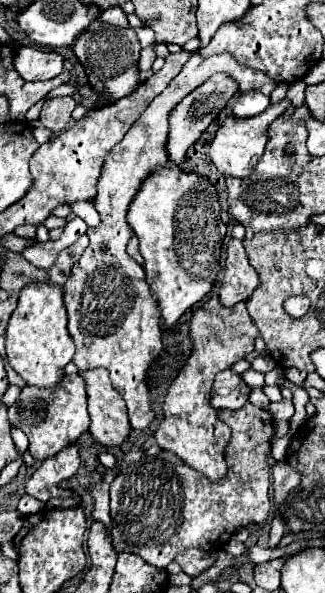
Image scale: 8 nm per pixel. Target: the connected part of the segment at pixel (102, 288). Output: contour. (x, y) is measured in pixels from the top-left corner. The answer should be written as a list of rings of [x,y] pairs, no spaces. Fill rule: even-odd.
[[[195,52],[187,64],[181,68],[181,72],[171,80],[171,84],[149,104],[149,108],[139,116],[139,120],[129,128],[129,132],[125,134],[125,138],[107,154],[105,158],[105,166],[101,170],[101,176],[99,176],[99,182],[97,182],[97,196],[93,198],[93,206],[95,210],[99,212],[101,216],[101,222],[99,226],[95,228],[89,228],[87,230],[87,236],[89,236],[89,246],[85,248],[85,252],[81,254],[83,262],[77,262],[71,270],[71,276],[67,278],[63,290],[65,290],[65,306],[67,306],[67,314],[69,314],[69,324],[67,324],[67,330],[69,330],[69,336],[73,338],[75,342],[75,356],[73,356],[73,362],[79,370],[93,370],[97,366],[105,366],[109,372],[111,372],[111,380],[113,380],[113,388],[117,388],[117,392],[123,396],[125,400],[125,406],[127,406],[127,412],[129,412],[129,420],[131,420],[131,428],[133,430],[143,430],[147,428],[155,414],[151,410],[151,404],[149,404],[149,388],[147,388],[147,382],[145,382],[145,376],[147,376],[147,370],[149,370],[149,364],[161,354],[161,328],[159,328],[159,322],[161,322],[161,314],[159,314],[159,306],[157,306],[157,298],[151,294],[147,282],[145,282],[145,270],[127,254],[127,242],[129,238],[133,236],[133,230],[129,228],[127,220],[125,220],[125,212],[133,200],[133,196],[137,194],[141,182],[151,174],[153,168],[157,166],[167,166],[169,162],[169,156],[165,152],[165,144],[167,144],[167,138],[169,138],[169,114],[173,110],[173,106],[177,106],[187,94],[191,94],[197,86],[201,86],[201,82],[205,82],[209,76],[217,74],[217,72],[223,72],[227,74],[229,78],[233,78],[239,86],[239,92],[245,92],[245,90],[261,90],[263,94],[271,94],[275,90],[273,86],[273,80],[263,74],[263,72],[255,72],[253,68],[245,68],[245,66],[239,66],[237,60],[225,52],[225,54],[215,54],[215,56],[201,56],[199,52]]]

